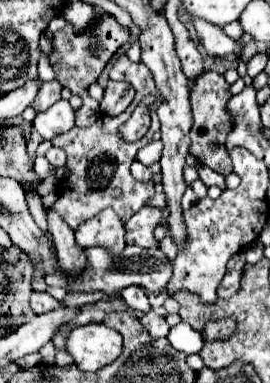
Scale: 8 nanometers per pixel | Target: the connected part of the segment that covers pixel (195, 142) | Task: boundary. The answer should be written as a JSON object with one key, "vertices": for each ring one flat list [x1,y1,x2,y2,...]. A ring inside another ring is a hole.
{"vertices":[[207,71,203,73,191,93,189,93,189,103,191,103,191,111,193,111,193,127,191,127,191,147,189,147,189,153,197,159,197,163,201,165,207,165,211,167,213,171,221,173,221,175,229,175,233,171,231,167,231,157,225,149,225,137,231,129,231,119,229,119,229,113,225,109,227,101,229,101,231,93,229,93,229,83,225,81,223,75,219,73,213,73,213,71]]}

